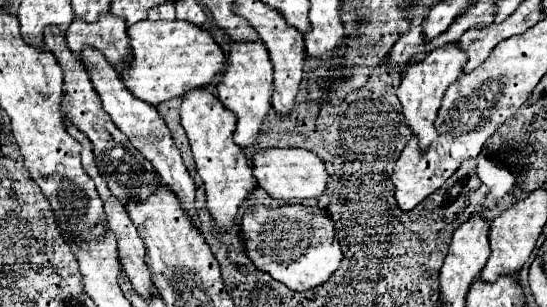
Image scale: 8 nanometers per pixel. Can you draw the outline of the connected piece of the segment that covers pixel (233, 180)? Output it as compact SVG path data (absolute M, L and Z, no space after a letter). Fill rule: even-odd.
M204 88L192 90L188 96L184 96L184 102L180 106L180 118L190 140L196 170L204 180L208 212L212 214L216 226L226 232L236 224L240 204L246 202L256 188L252 166L248 164L242 148L236 146L232 140L232 132L236 130L236 118L222 106L216 96L212 96Z

